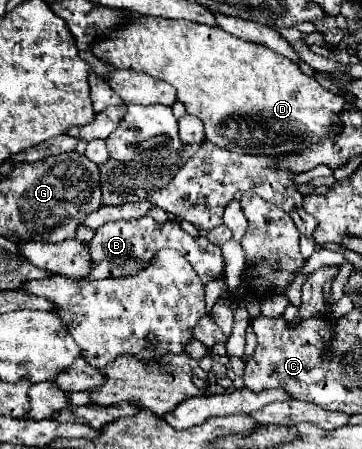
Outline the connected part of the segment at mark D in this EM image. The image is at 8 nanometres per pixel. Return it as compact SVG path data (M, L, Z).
M138 16L132 18L132 24L128 24L124 32L116 32L116 36L108 36L108 40L96 40L96 44L92 44L92 52L116 68L148 72L150 76L172 84L176 88L176 98L186 106L186 112L202 120L206 140L218 148L228 148L240 154L280 156L304 150L330 136L338 124L338 114L346 106L342 96L324 90L312 76L302 74L286 56L280 56L260 44L240 40L208 24Z

